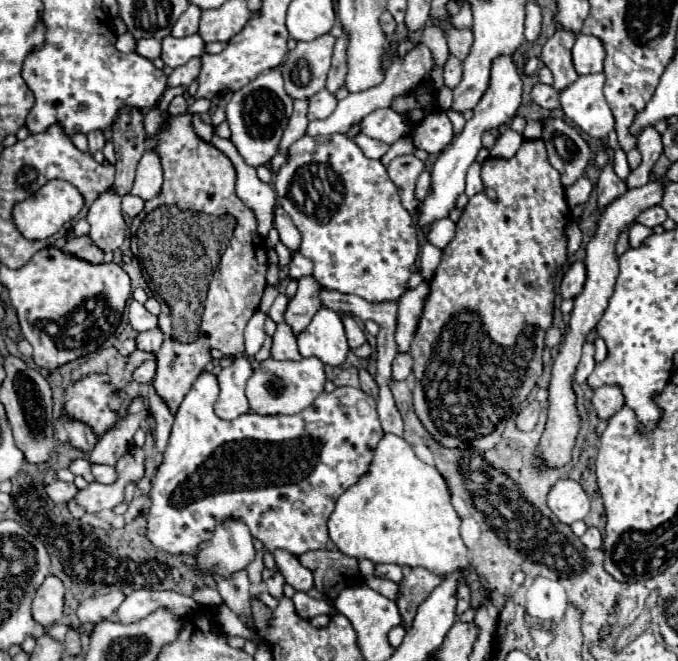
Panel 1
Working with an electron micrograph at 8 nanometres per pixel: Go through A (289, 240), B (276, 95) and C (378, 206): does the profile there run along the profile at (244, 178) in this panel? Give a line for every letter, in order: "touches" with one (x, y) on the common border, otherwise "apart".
A: touches (273, 216)
B: touches (240, 154)
C: touches (275, 193)

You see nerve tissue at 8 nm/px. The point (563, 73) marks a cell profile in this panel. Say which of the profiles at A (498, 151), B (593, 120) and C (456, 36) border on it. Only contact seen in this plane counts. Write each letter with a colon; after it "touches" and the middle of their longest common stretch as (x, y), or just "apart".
A: apart
B: touches (570, 84)
C: apart

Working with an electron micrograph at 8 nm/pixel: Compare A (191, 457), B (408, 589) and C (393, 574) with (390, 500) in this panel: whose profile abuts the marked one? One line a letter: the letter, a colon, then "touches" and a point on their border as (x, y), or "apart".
A: touches (351, 485)
B: touches (425, 568)
C: touches (391, 562)

